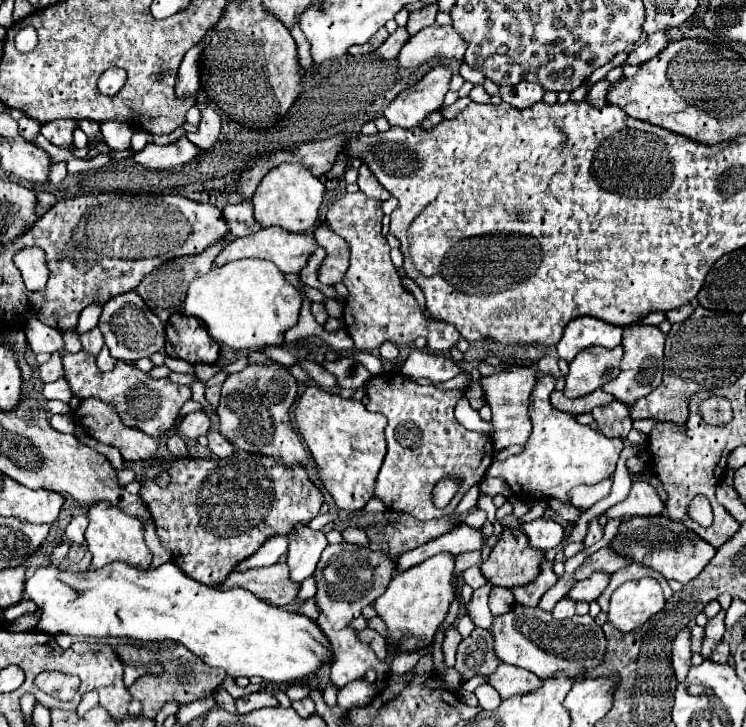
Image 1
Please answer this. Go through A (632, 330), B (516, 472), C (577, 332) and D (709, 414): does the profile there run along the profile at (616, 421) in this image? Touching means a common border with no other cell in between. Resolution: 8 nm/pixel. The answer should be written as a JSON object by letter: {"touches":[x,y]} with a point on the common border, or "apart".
{"A":{"touches":[622,402]},"B":{"touches":[610,437]},"C":"apart","D":"apart"}

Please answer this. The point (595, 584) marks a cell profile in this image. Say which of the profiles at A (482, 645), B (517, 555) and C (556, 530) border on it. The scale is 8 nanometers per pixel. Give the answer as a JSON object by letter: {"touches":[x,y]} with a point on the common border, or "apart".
{"A":"apart","B":"apart","C":"apart"}

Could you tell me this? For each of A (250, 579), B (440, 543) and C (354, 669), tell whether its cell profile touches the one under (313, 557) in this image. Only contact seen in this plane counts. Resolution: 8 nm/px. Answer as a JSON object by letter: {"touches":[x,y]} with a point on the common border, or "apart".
{"A":{"touches":[289,574]},"B":"apart","C":{"touches":[319,559]}}

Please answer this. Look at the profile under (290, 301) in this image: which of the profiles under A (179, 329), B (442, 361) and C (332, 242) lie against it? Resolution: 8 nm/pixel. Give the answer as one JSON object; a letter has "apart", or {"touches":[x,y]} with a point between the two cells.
{"A":{"touches":[203,324]},"B":"apart","C":"apart"}

